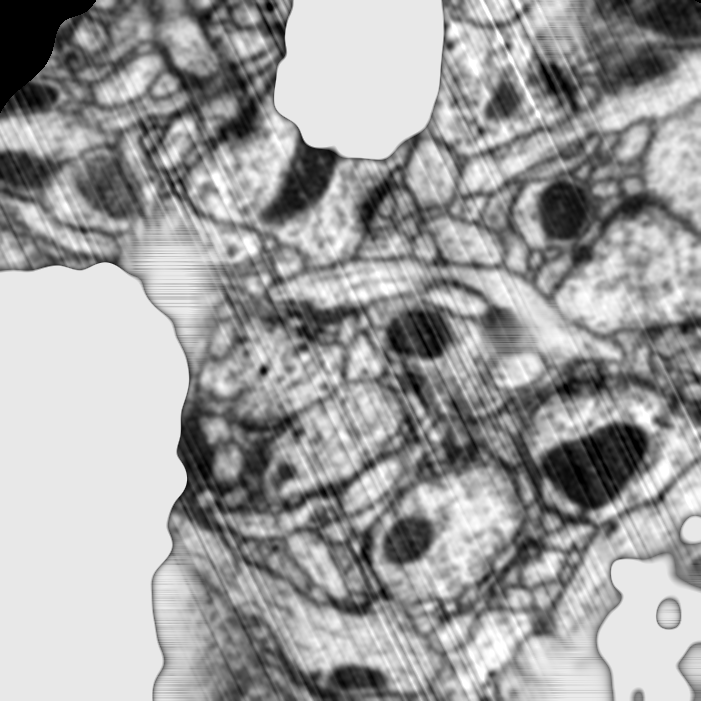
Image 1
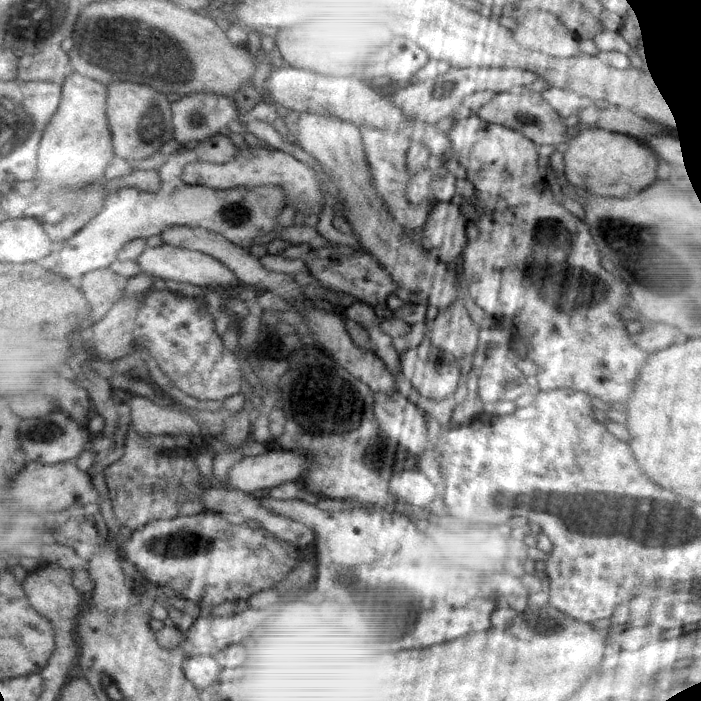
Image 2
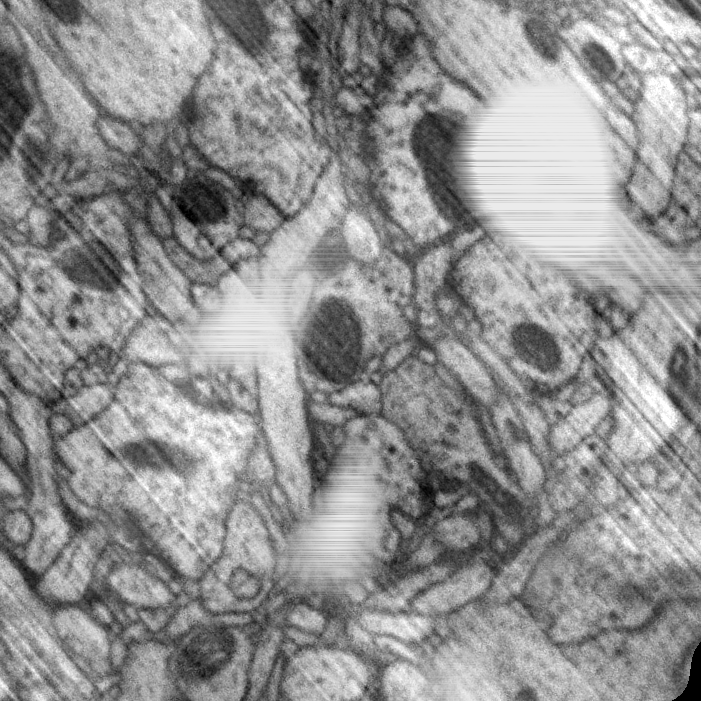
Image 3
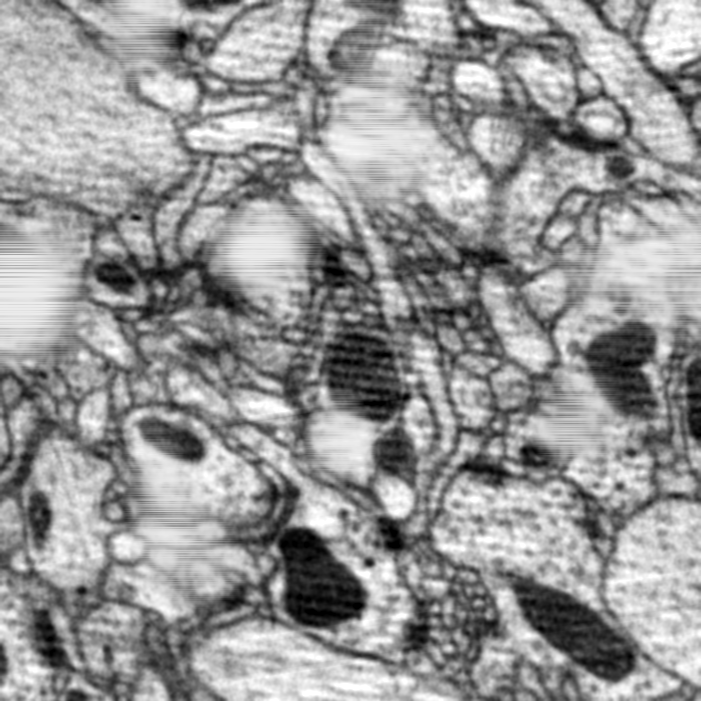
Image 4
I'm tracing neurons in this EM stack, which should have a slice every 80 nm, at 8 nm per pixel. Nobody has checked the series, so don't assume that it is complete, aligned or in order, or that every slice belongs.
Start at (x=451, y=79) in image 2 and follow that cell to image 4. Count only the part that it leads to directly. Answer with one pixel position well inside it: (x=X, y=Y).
(x=507, y=218)

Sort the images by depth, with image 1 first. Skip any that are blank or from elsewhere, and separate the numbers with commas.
1, 3, 4, 2

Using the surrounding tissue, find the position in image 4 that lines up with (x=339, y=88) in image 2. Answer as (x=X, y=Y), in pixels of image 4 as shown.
(x=528, y=113)

